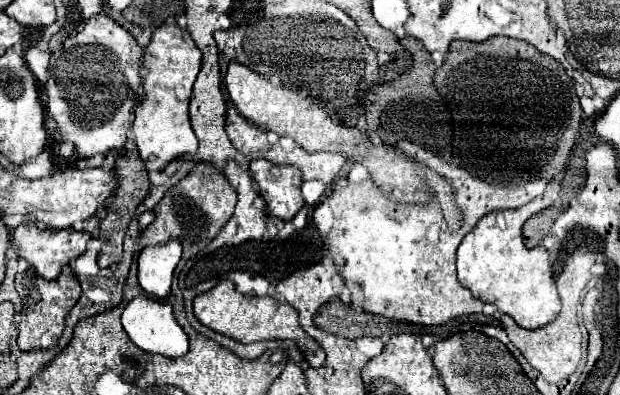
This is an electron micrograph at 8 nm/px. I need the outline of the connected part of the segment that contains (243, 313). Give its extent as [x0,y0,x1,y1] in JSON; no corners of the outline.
[194,279,326,367]

